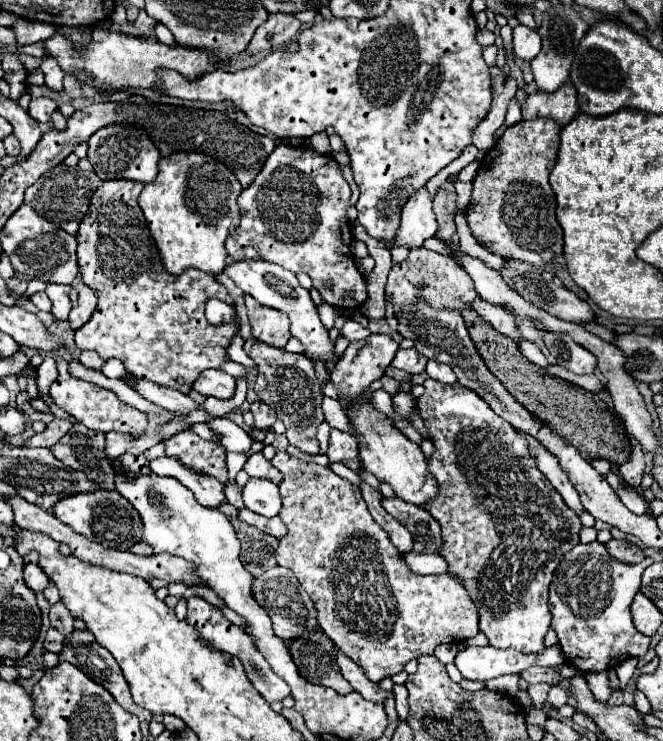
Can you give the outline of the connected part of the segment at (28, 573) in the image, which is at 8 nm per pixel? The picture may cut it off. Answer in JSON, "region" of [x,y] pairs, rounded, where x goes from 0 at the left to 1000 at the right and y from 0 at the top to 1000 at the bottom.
{"region":[[[38,761],[38,769],[35,769],[35,777],[38,777],[38,788],[50,796],[50,799],[65,799],[74,780],[68,777],[68,772],[56,764],[56,761]]]}

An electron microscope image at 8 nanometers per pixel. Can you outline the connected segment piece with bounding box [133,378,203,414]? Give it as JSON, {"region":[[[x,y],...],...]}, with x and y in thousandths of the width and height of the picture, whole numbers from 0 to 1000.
{"region":[[[204,513],[204,521],[201,521],[216,537],[222,537],[225,543],[249,551],[249,553],[258,553],[258,556],[270,556],[270,559],[288,559],[294,553],[303,553],[306,548],[297,545],[288,534],[282,532],[273,532],[261,524],[249,524],[249,521],[240,521],[234,516],[225,516],[225,513]]]}

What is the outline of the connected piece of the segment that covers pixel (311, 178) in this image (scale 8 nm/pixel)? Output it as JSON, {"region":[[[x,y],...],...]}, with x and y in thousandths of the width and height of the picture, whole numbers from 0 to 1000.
{"region":[[[418,197],[391,238],[379,246],[373,256],[360,265],[363,302],[342,321],[342,343],[351,354],[363,351],[400,351],[424,356],[439,367],[460,367],[472,378],[472,389],[481,391],[484,402],[508,416],[529,418],[551,408],[554,386],[551,375],[541,370],[532,345],[529,345],[529,302],[523,294],[529,254],[520,246],[511,221],[496,208],[481,208],[466,197]]]}

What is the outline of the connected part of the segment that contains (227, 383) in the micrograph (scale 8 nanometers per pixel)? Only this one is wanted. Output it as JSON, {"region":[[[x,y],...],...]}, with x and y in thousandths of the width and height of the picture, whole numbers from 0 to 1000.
{"region":[[[309,499],[291,516],[291,524],[306,534],[324,534],[342,540],[354,532],[354,510],[339,505],[336,499]]]}

